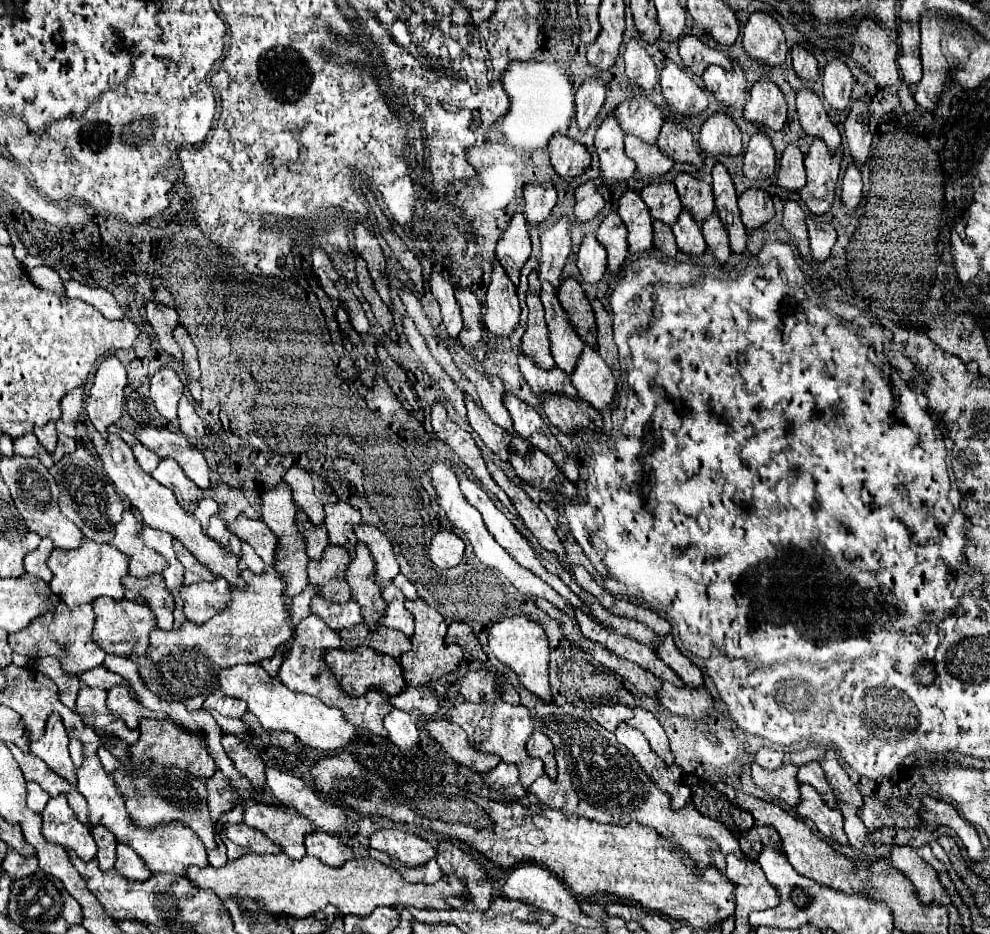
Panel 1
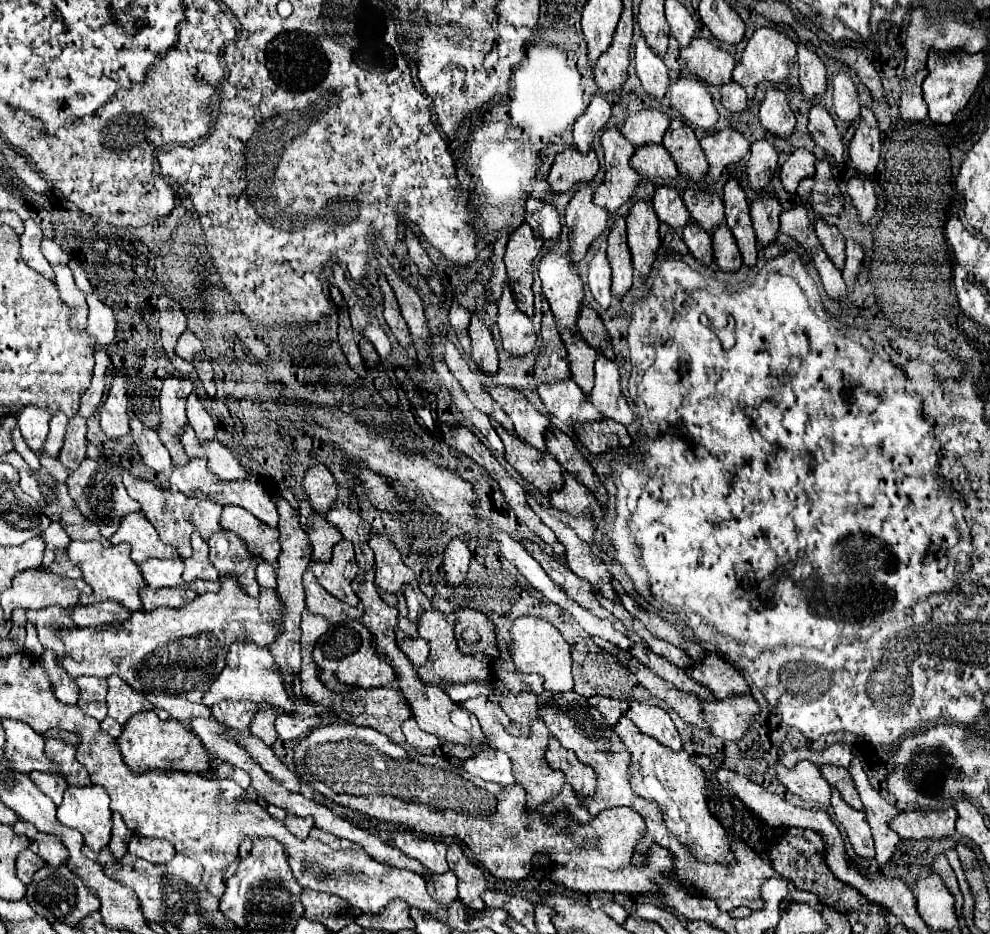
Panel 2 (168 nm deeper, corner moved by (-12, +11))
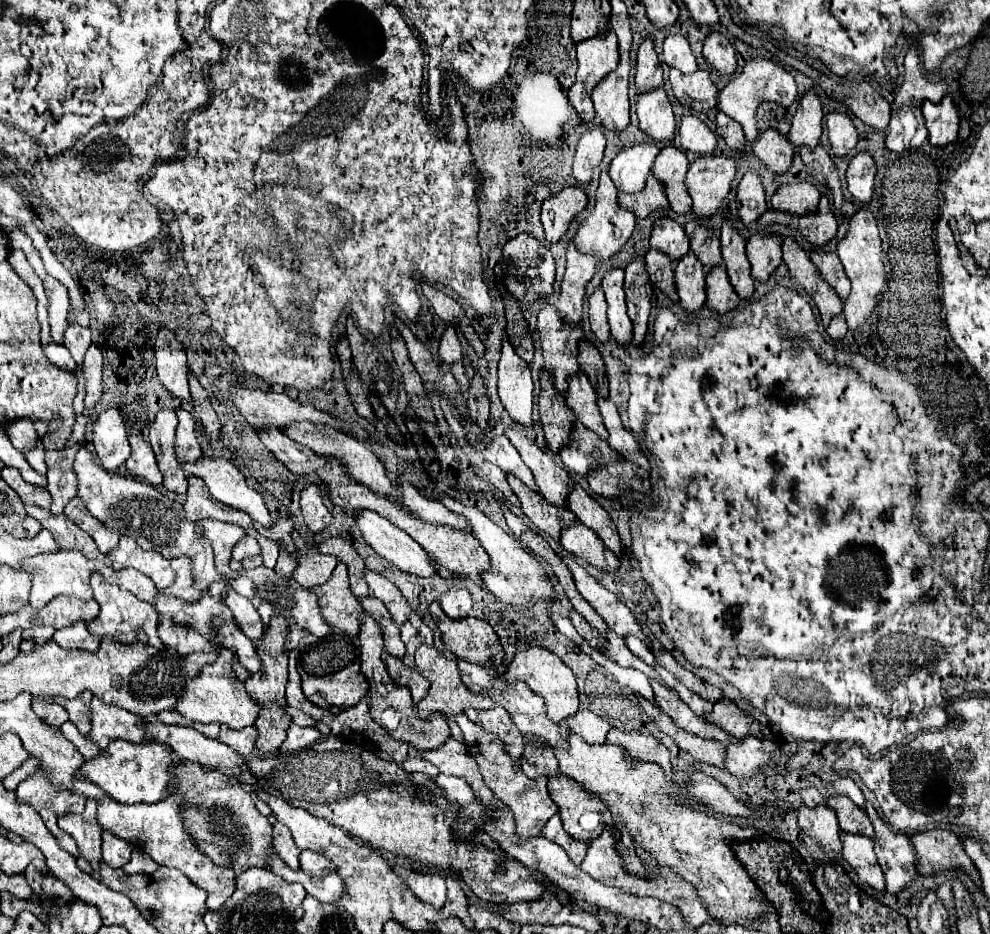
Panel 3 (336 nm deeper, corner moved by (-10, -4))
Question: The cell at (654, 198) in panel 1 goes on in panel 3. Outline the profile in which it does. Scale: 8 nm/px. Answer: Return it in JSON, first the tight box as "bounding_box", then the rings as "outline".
{"bounding_box":[650,217,690,261],"outline":[[[672,217],[656,219],[656,223],[652,227],[650,245],[654,249],[664,251],[674,261],[678,261],[680,257],[684,257],[690,251],[690,241],[686,239],[684,229]]]}

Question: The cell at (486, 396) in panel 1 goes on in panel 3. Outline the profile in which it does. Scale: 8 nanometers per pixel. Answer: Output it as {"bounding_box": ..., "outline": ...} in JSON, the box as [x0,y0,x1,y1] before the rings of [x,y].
{"bounding_box":[504,427,572,505],"outline":[[[508,427],[504,435],[520,451],[524,463],[534,473],[534,479],[536,479],[536,485],[538,485],[540,493],[550,503],[564,505],[568,493],[572,491],[572,483],[570,483],[568,471],[562,467],[562,463],[556,459],[556,455],[548,449],[542,449],[542,447],[534,445],[534,441],[518,429]]]}

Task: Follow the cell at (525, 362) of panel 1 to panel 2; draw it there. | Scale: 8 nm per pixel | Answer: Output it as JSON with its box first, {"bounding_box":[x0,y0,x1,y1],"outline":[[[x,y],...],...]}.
{"bounding_box":[538,380,604,428],"outline":[[[562,380],[556,384],[540,384],[538,394],[548,410],[550,416],[558,418],[568,428],[574,428],[576,424],[590,424],[600,422],[604,416],[596,412],[590,398],[586,398],[578,384],[572,380]]]}

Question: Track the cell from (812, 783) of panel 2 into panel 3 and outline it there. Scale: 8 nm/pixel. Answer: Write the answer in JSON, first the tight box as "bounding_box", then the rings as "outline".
{"bounding_box":[798,803,842,853],"outline":[[[802,803],[798,807],[798,825],[806,835],[818,841],[824,851],[834,851],[834,853],[842,851],[842,843],[838,837],[840,833],[838,817],[834,815],[834,809],[826,805],[816,805],[812,809]]]}

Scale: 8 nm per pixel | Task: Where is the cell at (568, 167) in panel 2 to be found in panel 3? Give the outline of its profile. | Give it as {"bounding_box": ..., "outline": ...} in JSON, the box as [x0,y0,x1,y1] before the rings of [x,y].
{"bounding_box":[542,185,588,241],"outline":[[[576,185],[576,187],[562,187],[558,193],[554,193],[552,197],[544,199],[542,203],[542,225],[546,231],[546,239],[548,241],[558,241],[572,217],[582,211],[588,203],[588,195],[584,191],[584,187]]]}

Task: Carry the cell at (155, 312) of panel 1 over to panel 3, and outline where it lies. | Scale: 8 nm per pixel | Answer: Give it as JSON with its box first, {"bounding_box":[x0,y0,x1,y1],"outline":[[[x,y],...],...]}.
{"bounding_box":[154,327,190,401],"outline":[[[160,327],[156,343],[154,343],[154,355],[156,355],[156,373],[160,377],[160,383],[182,401],[190,401],[190,389],[188,389],[188,363],[186,363],[186,351],[182,343],[176,339],[176,335]]]}

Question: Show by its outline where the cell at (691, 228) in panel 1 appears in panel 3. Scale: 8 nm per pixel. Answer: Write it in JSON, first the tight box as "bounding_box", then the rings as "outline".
{"bounding_box":[676,253,706,311],"outline":[[[694,253],[684,255],[676,265],[676,289],[680,305],[686,311],[696,311],[706,301],[706,271]]]}

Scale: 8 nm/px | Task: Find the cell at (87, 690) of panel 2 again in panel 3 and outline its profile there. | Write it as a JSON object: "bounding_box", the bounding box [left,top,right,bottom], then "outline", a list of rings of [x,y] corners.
{"bounding_box":[56,691,94,735],"outline":[[[84,691],[82,695],[74,697],[74,699],[60,699],[56,703],[60,703],[68,715],[70,715],[70,721],[78,727],[78,731],[82,735],[90,733],[90,701],[92,701],[94,695],[90,695],[90,691]]]}

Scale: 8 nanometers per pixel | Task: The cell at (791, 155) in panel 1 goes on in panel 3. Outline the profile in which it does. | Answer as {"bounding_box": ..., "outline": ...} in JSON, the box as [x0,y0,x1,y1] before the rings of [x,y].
{"bounding_box":[772,181,820,213],"outline":[[[796,181],[782,185],[774,195],[772,195],[772,207],[776,211],[786,211],[786,213],[810,213],[816,211],[818,207],[820,193],[810,181]]]}

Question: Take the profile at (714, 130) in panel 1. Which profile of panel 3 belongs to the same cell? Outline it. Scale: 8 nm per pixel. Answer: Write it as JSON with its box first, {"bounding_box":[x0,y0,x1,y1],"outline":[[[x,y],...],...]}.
{"bounding_box":[686,155,736,215],"outline":[[[700,155],[690,163],[686,175],[686,187],[694,201],[692,209],[702,215],[714,215],[722,199],[730,191],[730,183],[736,175],[736,161],[724,155]]]}

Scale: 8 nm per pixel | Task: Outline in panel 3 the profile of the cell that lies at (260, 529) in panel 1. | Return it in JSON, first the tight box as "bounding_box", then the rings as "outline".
{"bounding_box":[198,519,246,579],"outline":[[[202,519],[198,521],[198,533],[202,533],[206,539],[210,539],[214,547],[214,559],[216,559],[216,571],[220,575],[230,575],[230,579],[236,579],[238,573],[230,569],[232,549],[236,543],[240,543],[246,537],[246,531],[242,527],[226,525],[222,521],[214,519]]]}

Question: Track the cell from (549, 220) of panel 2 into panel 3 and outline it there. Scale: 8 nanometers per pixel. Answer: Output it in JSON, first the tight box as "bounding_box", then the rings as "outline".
{"bounding_box":[504,233,556,305],"outline":[[[520,233],[518,237],[510,239],[504,245],[504,257],[510,261],[510,267],[508,267],[506,279],[504,279],[506,287],[522,305],[526,305],[534,297],[542,297],[542,295],[550,295],[552,293],[556,263],[554,263],[554,257],[552,257],[550,249],[540,239],[536,239],[530,233]]]}

